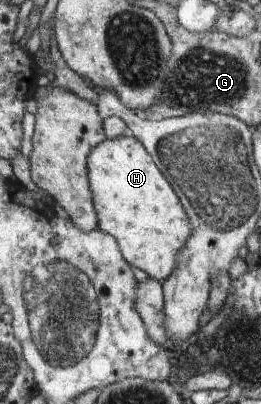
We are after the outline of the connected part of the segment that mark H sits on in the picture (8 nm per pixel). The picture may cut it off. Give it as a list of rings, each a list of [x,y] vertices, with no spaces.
[[[131,133],[115,140],[107,138],[89,154],[88,171],[93,191],[93,204],[99,216],[99,229],[112,234],[118,240],[127,262],[157,280],[166,280],[171,277],[177,268],[177,258],[181,250],[192,237],[193,227],[191,218],[181,204],[180,195],[177,194],[164,171],[153,160],[152,154],[149,154],[145,145]]]

